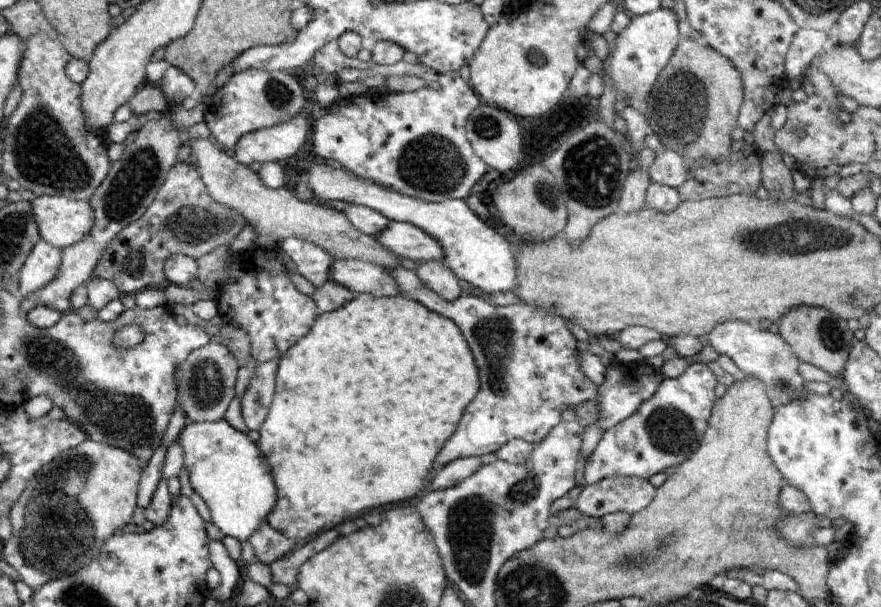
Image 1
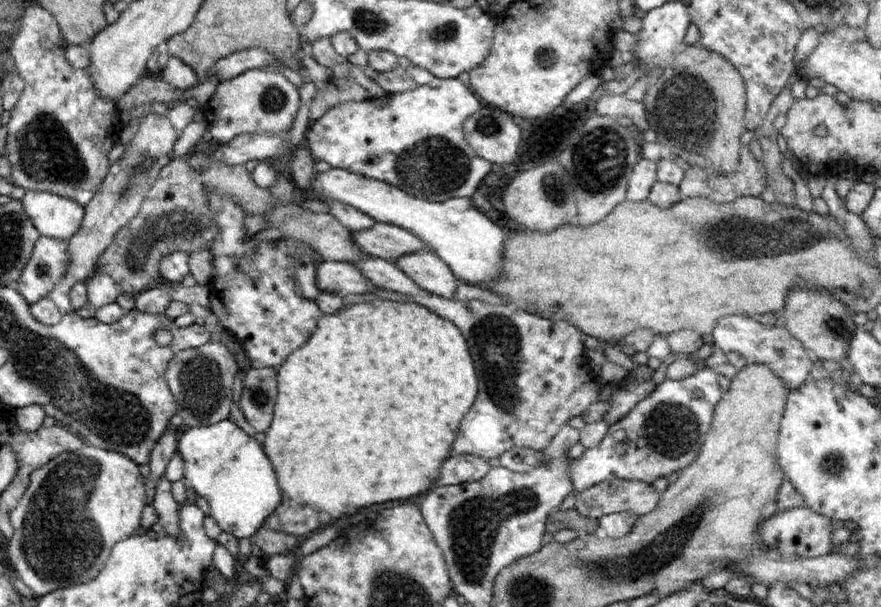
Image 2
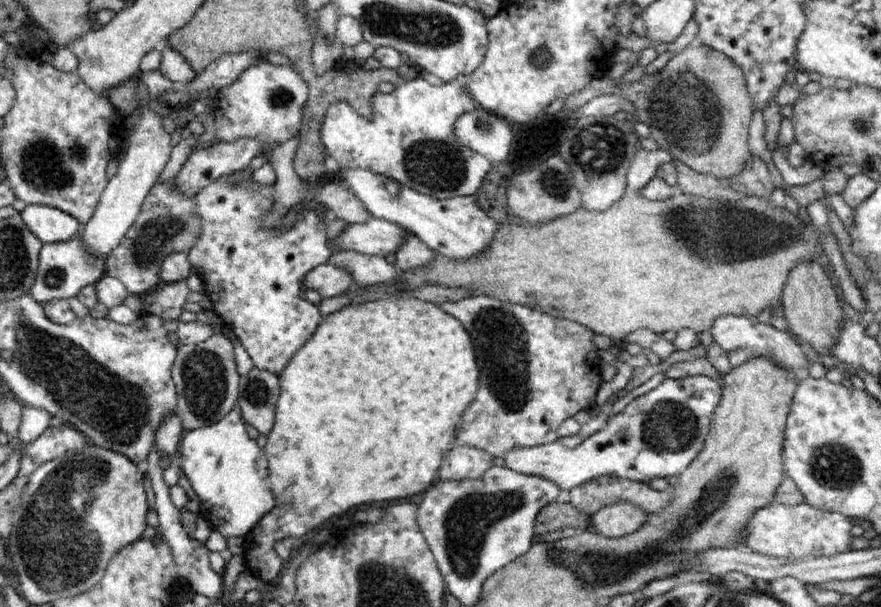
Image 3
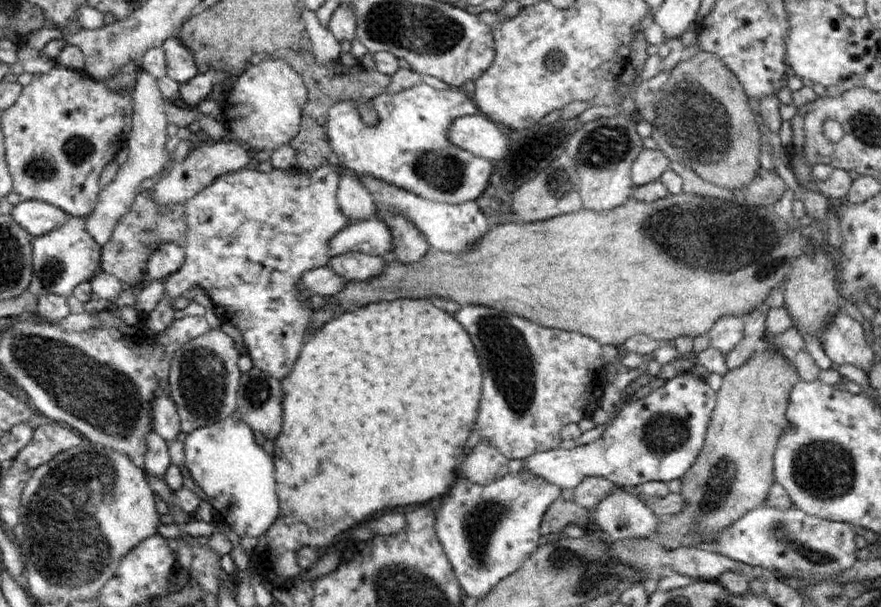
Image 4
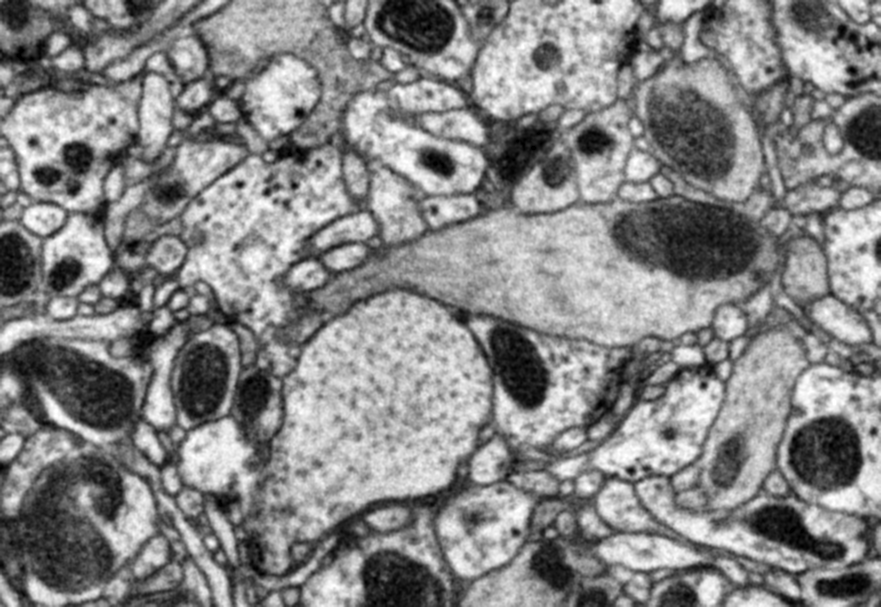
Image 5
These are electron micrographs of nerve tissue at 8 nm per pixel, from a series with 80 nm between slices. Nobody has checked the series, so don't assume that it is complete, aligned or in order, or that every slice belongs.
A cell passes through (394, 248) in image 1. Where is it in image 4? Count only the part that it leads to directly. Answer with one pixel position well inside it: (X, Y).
(370, 236)

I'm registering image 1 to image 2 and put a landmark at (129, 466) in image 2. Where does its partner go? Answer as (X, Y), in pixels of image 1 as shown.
(128, 463)

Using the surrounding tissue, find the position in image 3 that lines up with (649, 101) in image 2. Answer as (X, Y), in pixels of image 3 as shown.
(642, 98)

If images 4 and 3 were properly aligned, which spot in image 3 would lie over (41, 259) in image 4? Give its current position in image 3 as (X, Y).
(49, 264)

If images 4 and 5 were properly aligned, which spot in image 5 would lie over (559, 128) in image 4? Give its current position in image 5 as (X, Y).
(548, 124)

